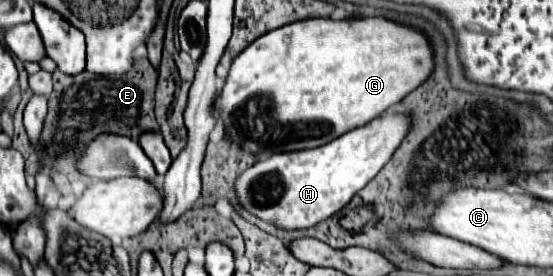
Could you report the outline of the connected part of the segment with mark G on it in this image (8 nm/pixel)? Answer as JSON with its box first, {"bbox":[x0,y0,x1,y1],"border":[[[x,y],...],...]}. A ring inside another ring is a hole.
{"bbox":[215,17,433,153],"border":[[[373,17],[373,19],[357,19],[355,21],[333,21],[333,19],[307,19],[307,21],[295,21],[295,23],[289,23],[289,25],[283,25],[279,29],[273,29],[271,33],[265,33],[263,37],[255,39],[251,45],[247,45],[231,63],[231,69],[229,69],[229,75],[225,79],[225,85],[217,91],[217,99],[215,99],[215,113],[219,115],[219,119],[223,121],[225,125],[225,135],[233,141],[235,137],[239,139],[249,139],[249,141],[255,141],[261,149],[265,151],[271,151],[271,153],[289,153],[289,151],[301,151],[301,149],[313,149],[313,147],[319,147],[319,145],[325,145],[329,141],[333,141],[335,137],[341,137],[343,133],[351,131],[351,129],[357,129],[365,123],[369,123],[371,119],[375,119],[377,115],[381,115],[383,111],[387,111],[391,105],[397,105],[407,93],[411,93],[415,87],[419,87],[431,73],[433,69],[433,55],[431,55],[431,49],[429,49],[429,43],[425,39],[425,35],[421,35],[419,31],[415,29],[409,29],[409,27],[403,27],[403,25],[397,25],[397,23],[391,23],[387,19],[379,19],[379,17]],[[261,103],[267,103],[263,107],[263,113],[267,111],[267,117],[269,117],[269,123],[267,123],[267,129],[263,129],[261,133]]]}

